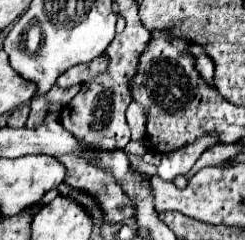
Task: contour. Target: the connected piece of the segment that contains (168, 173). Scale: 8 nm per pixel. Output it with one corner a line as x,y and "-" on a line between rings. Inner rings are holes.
205,135
205,137
199,137
195,143
189,143
181,149
175,149
175,151
163,155
161,165
157,167
157,175
163,181
175,181
175,177
187,175
193,169
199,155
215,143
217,143
215,135

